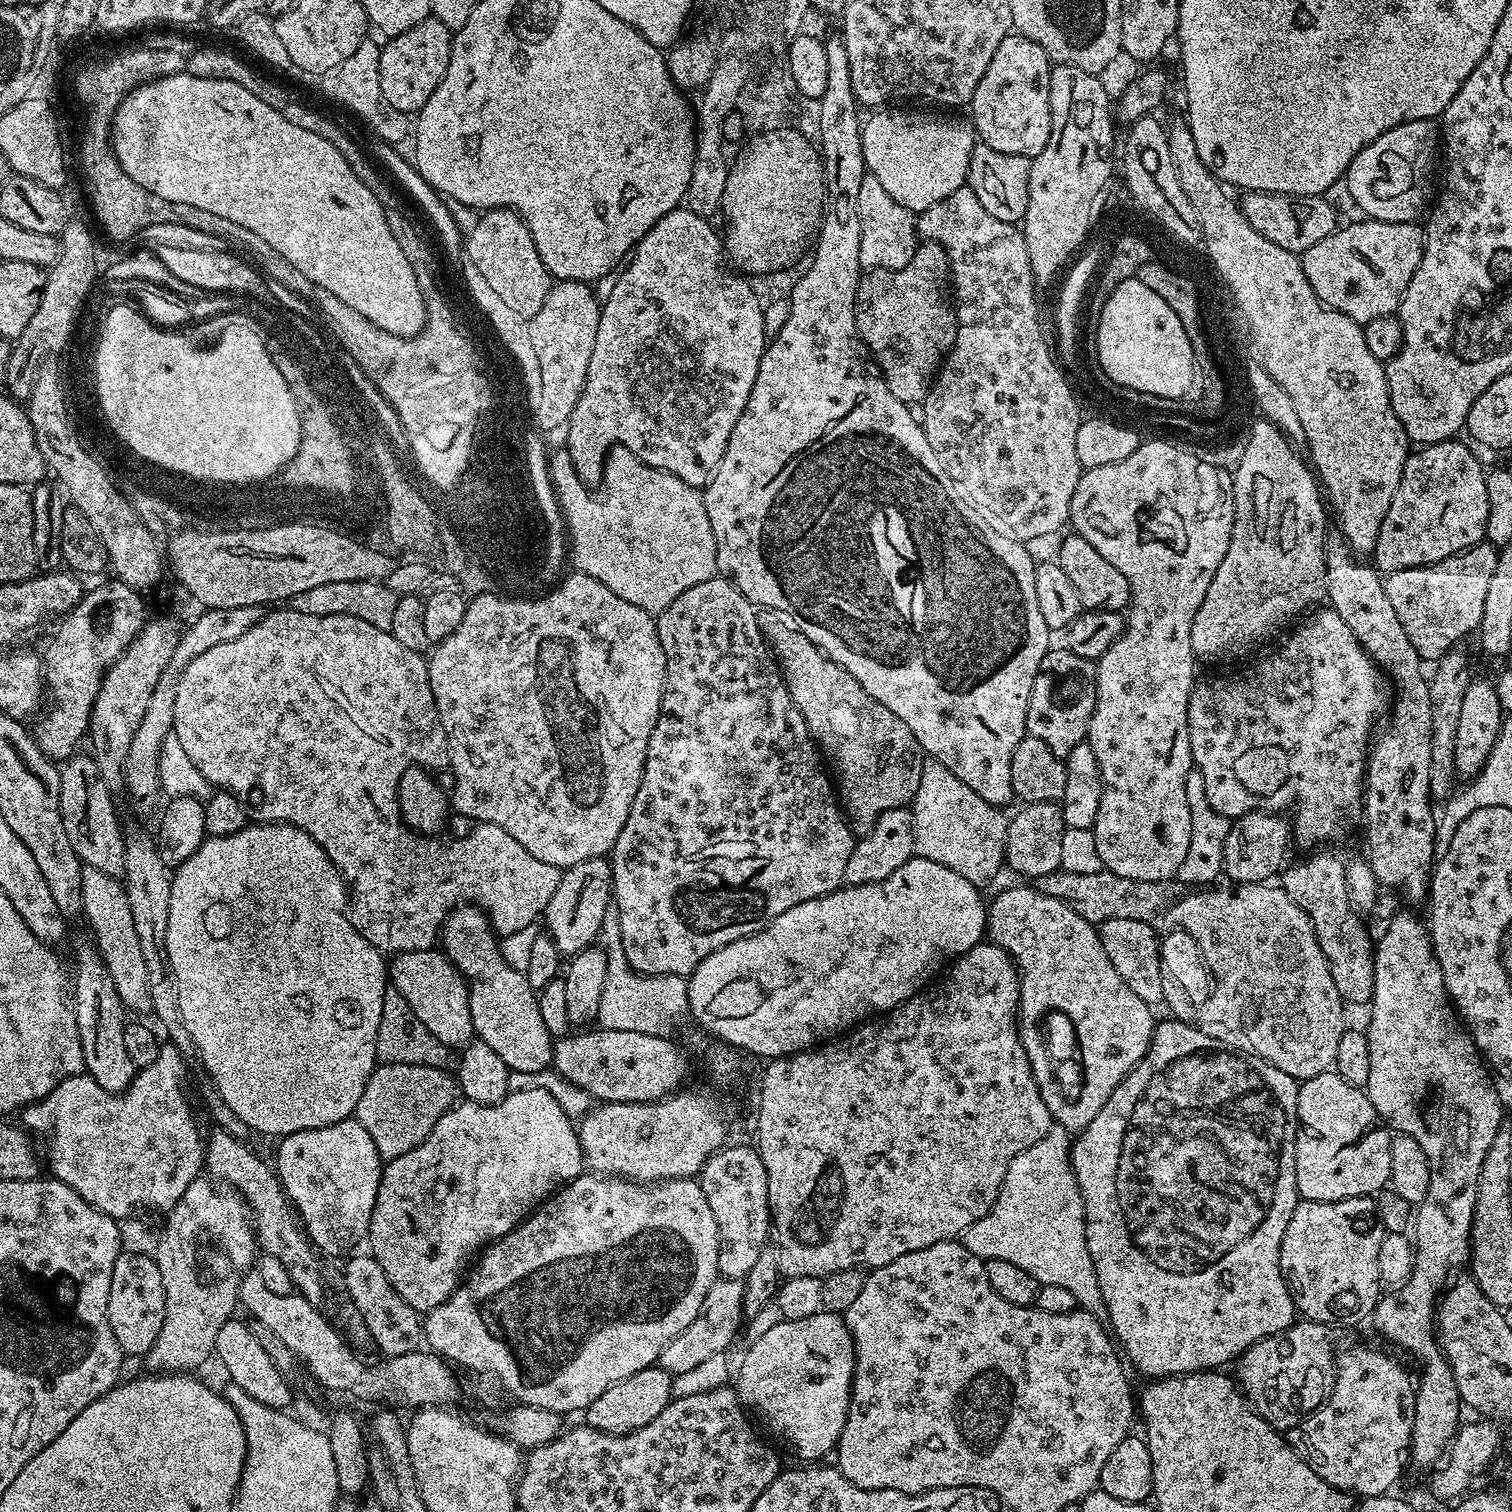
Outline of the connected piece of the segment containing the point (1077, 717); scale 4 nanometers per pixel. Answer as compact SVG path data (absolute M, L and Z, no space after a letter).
M1067 646L1053 647L1042 658L1026 714L1027 735L1042 738L1050 750L1067 758L1074 746L1088 739L1088 723L1096 705L1096 664L1074 654Z

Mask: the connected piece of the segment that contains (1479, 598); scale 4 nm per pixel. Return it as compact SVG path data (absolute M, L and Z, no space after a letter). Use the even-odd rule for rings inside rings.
M1481 542L1442 562L1390 572L1383 577L1386 598L1390 598L1394 605L1394 614L1398 614L1398 622L1402 622L1402 630L1406 630L1421 661L1439 660L1453 651L1455 640L1471 632L1473 635L1479 629L1496 554L1497 549L1493 545Z

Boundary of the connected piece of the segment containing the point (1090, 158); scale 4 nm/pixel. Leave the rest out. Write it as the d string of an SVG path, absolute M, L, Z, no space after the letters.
M1065 64L1055 65L1050 74L1050 142L1046 142L1046 150L1042 150L1042 154L1031 157L1030 198L1022 221L1032 277L1040 286L1050 283L1056 275L1059 277L1065 265L1081 251L1080 243L1087 238L1088 231L1094 228L1089 213L1093 197L1102 196L1112 176L1114 154L1109 147L1109 131L1114 127L1114 104L1111 99L1108 101L1108 92L1100 80L1103 79L1097 73L1078 70L1078 66Z

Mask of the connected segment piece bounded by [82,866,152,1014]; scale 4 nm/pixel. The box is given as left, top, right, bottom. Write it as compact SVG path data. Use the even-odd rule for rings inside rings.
M84 866L82 867L82 902L84 903L83 915L88 916L92 936L96 939L94 947L110 970L110 978L114 978L118 998L122 998L125 1009L129 1013L151 1013L151 994L147 980L146 961L142 956L137 931L134 930L134 914L126 910L123 883L115 877L102 874L102 870Z

